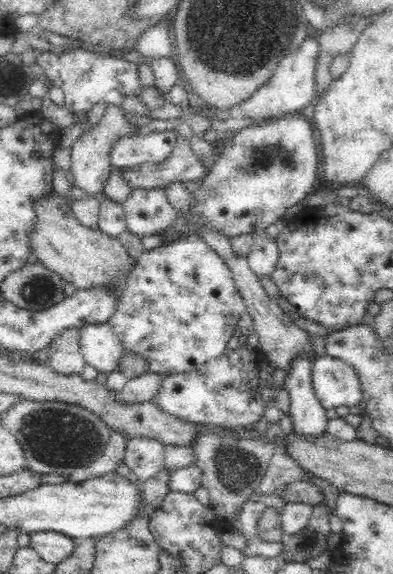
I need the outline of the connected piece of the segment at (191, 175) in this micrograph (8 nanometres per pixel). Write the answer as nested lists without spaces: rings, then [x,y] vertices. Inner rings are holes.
[[[178,134],[178,141],[170,155],[160,163],[136,163],[132,167],[122,168],[122,180],[134,188],[160,189],[166,188],[174,181],[194,181],[204,175],[200,160],[193,154],[189,140]]]

